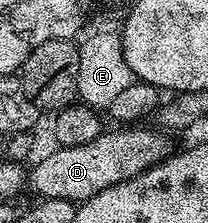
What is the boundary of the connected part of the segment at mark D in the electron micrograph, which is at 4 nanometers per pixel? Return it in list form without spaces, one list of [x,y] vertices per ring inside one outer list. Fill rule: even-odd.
[[[114,127],[114,130],[103,131],[92,143],[83,143],[81,147],[54,147],[47,157],[42,157],[28,173],[29,192],[39,193],[42,199],[64,199],[81,203],[89,197],[96,196],[100,191],[112,187],[116,183],[124,183],[128,179],[138,177],[144,171],[148,171],[153,165],[159,165],[161,161],[171,156],[169,132],[155,127]]]

